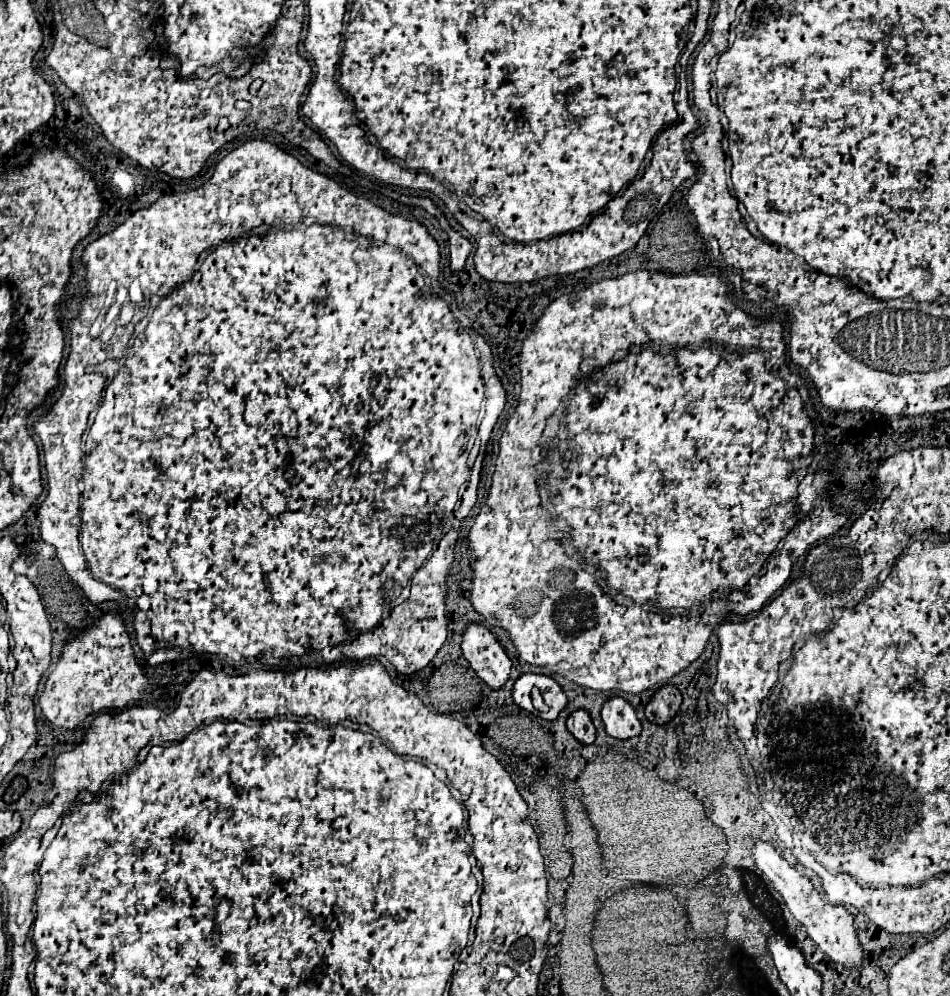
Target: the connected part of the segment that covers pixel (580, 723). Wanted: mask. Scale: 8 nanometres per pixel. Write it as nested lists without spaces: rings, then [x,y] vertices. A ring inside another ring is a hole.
[[[576,710],[568,718],[568,732],[580,742],[580,744],[592,744],[596,740],[596,728],[584,710]]]

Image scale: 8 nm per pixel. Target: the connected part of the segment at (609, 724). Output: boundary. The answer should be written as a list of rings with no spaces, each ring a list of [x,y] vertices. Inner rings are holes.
[[[610,698],[602,708],[602,722],[606,734],[618,740],[634,738],[642,732],[642,724],[636,718],[634,708],[624,698]]]

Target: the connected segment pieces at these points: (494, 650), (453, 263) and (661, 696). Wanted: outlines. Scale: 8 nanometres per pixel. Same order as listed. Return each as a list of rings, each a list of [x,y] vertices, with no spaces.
[[[468,624],[462,638],[462,652],[476,676],[492,690],[500,690],[510,678],[510,658],[492,632],[480,624]]]
[[[444,216],[440,218],[440,226],[442,226],[442,230],[446,230],[448,242],[450,242],[450,270],[460,272],[464,268],[464,262],[466,262],[470,250],[472,250],[472,244],[464,236],[460,236],[456,230],[452,230]]]
[[[662,686],[646,706],[646,718],[652,724],[668,724],[680,710],[682,694],[676,686]]]

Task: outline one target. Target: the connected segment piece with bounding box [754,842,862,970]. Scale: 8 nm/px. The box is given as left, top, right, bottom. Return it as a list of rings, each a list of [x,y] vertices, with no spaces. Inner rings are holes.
[[[756,842],[754,860],[756,860],[756,866],[772,880],[774,888],[784,898],[788,910],[806,928],[808,936],[816,942],[816,946],[822,952],[826,952],[832,962],[842,964],[846,968],[860,970],[862,968],[862,946],[860,946],[860,940],[858,940],[858,932],[854,928],[854,916],[846,908],[842,908],[842,906],[834,906],[834,904],[824,902],[820,898],[818,890],[812,886],[810,878],[802,876],[798,870],[788,866],[788,862],[774,850],[772,844]]]

